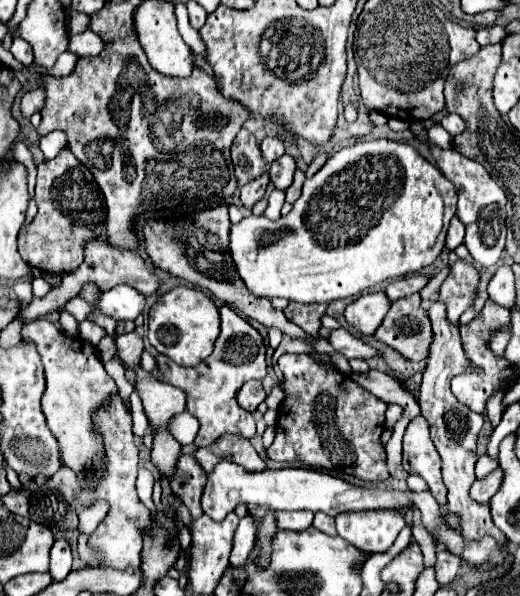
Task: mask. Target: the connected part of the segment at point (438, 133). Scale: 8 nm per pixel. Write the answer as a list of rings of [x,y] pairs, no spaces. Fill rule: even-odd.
[[[434,124],[432,128],[428,128],[426,136],[428,136],[428,142],[438,146],[438,148],[450,148],[452,146],[452,136],[440,124]]]

